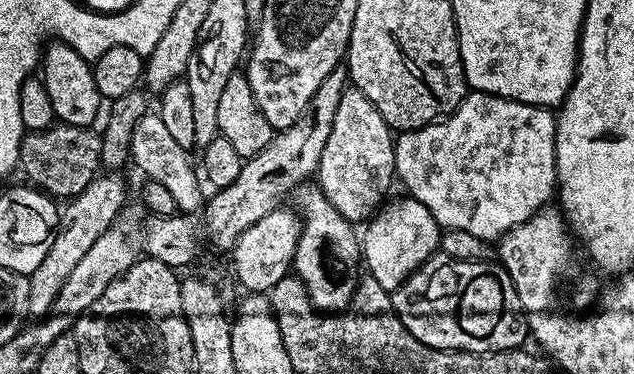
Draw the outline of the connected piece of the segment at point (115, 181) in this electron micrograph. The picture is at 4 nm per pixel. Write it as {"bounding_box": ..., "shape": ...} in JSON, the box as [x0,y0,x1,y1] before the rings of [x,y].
{"bounding_box":[28,172,127,316],"shape":[[[106,172],[94,177],[88,184],[88,188],[84,188],[84,192],[69,199],[61,207],[58,229],[54,232],[54,239],[48,248],[48,253],[28,276],[30,280],[28,315],[46,316],[53,311],[56,296],[60,296],[60,288],[64,288],[68,276],[72,276],[76,264],[80,264],[80,260],[84,260],[84,252],[88,252],[88,248],[92,248],[92,244],[96,244],[96,240],[100,240],[100,236],[104,236],[104,232],[119,221],[120,215],[127,205],[126,186],[122,183],[122,176],[118,172]]]}

